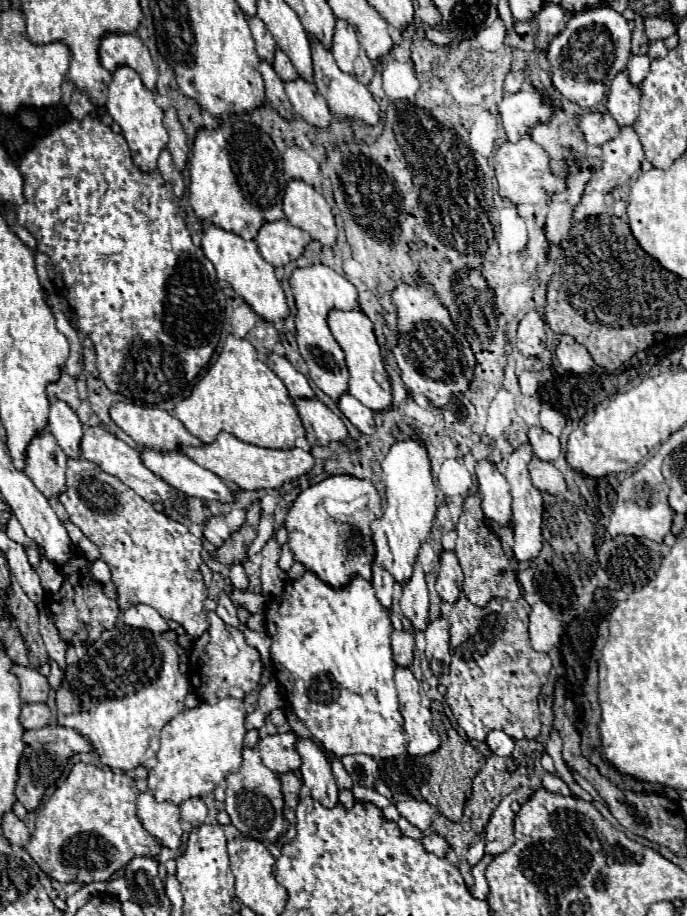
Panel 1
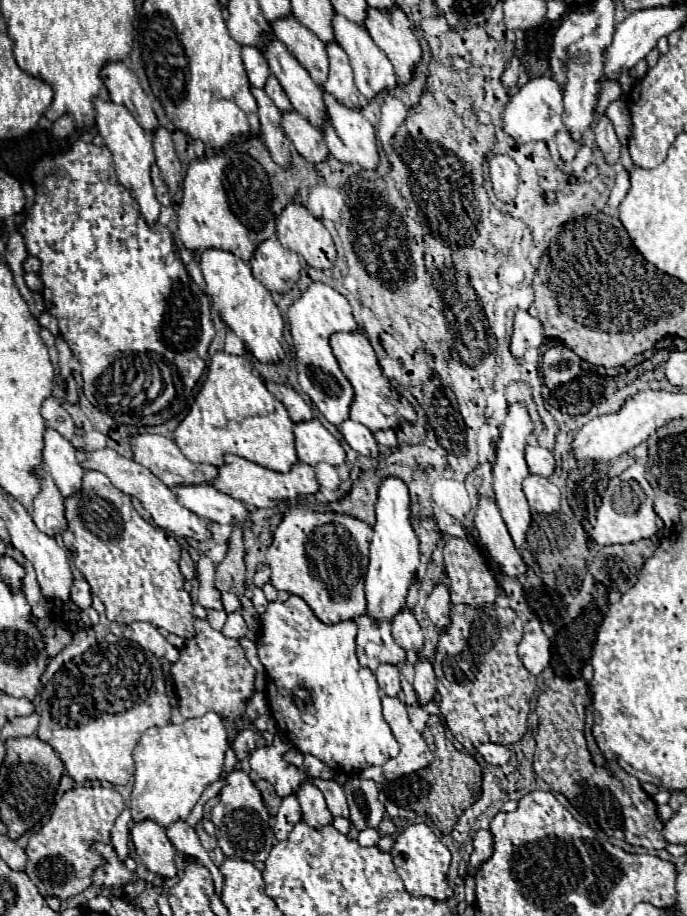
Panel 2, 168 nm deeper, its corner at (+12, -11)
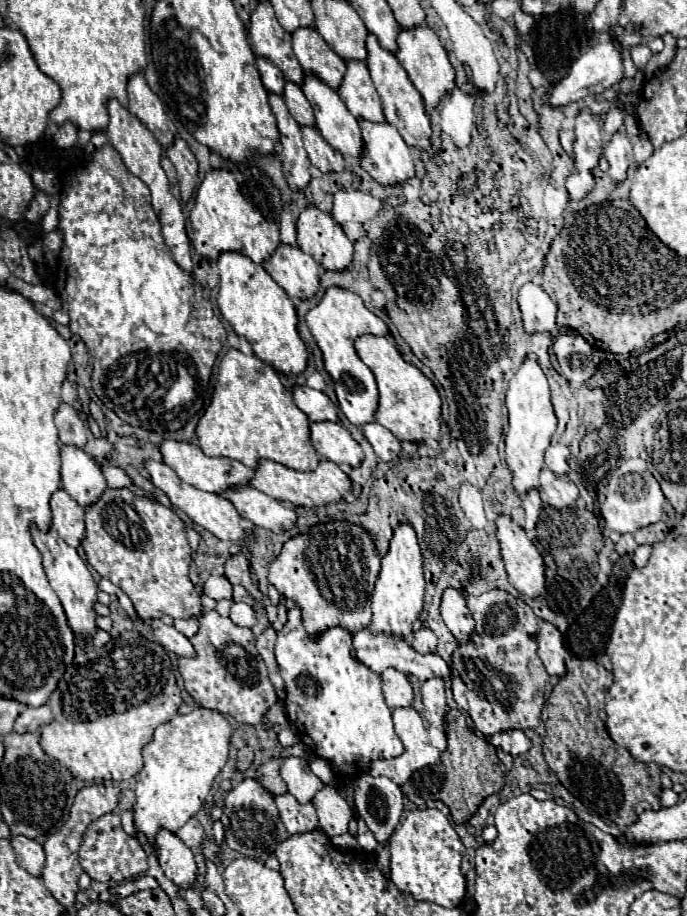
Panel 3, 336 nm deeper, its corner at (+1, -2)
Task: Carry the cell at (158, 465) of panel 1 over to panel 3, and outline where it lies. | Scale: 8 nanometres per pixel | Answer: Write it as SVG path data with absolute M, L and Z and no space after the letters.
M251 485L225 489L223 493L219 493L219 497L231 501L237 513L249 519L253 525L269 529L273 533L283 533L291 529L291 525L297 519L297 513L293 507L281 505L277 499L257 491Z

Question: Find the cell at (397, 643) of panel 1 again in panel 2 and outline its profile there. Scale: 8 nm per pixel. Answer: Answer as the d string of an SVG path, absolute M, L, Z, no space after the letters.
M382 664L376 670L376 680L378 680L378 686L380 686L382 694L386 694L386 696L398 696L400 694L400 672L398 672L398 666Z

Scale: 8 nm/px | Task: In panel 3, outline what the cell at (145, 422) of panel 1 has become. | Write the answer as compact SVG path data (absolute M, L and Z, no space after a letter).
M165 439L159 443L159 451L163 455L163 463L167 463L171 469L175 469L175 473L179 475L181 481L201 489L201 491L211 491L211 493L221 493L223 489L229 487L237 487L237 485L247 485L249 479L253 477L253 469L245 467L243 463L235 461L235 459L225 459L225 457L207 457L197 445L189 443L189 441L171 441Z

